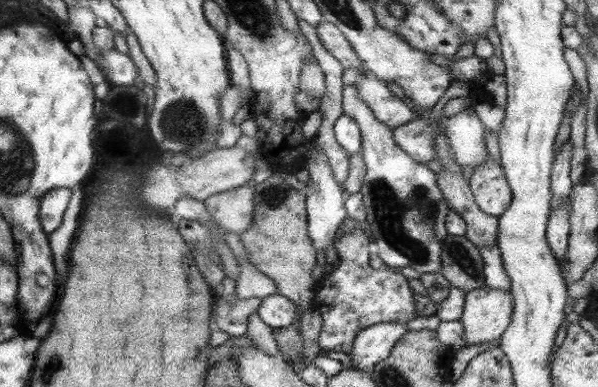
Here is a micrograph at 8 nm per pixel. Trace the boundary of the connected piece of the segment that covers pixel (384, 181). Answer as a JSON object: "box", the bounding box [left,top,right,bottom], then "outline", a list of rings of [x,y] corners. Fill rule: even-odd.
{"box":[341,86,449,273],"outline":[[[343,86],[341,91],[342,113],[350,116],[360,131],[360,156],[366,166],[366,172],[362,186],[359,190],[362,194],[362,204],[366,214],[366,224],[370,230],[370,237],[378,247],[377,255],[388,267],[409,266],[418,273],[436,273],[441,270],[440,249],[441,241],[446,237],[445,219],[449,214],[448,207],[442,192],[436,185],[436,175],[426,165],[414,162],[398,145],[392,140],[392,131],[384,123],[376,120],[368,105],[358,97],[355,86]]]}

